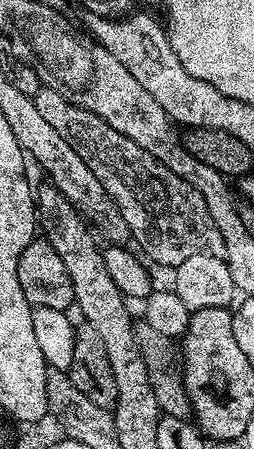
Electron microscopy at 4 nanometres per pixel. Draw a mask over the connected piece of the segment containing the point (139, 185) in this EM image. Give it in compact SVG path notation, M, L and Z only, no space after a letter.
M41 86L34 98L42 118L70 141L74 153L78 153L78 157L90 165L90 173L102 181L126 221L129 236L134 243L136 239L137 245L154 262L175 269L186 257L194 257L194 253L223 256L222 234L214 225L198 189L175 176L160 159L146 153L146 149L134 145L130 137L112 129L102 117L71 103L62 93Z

